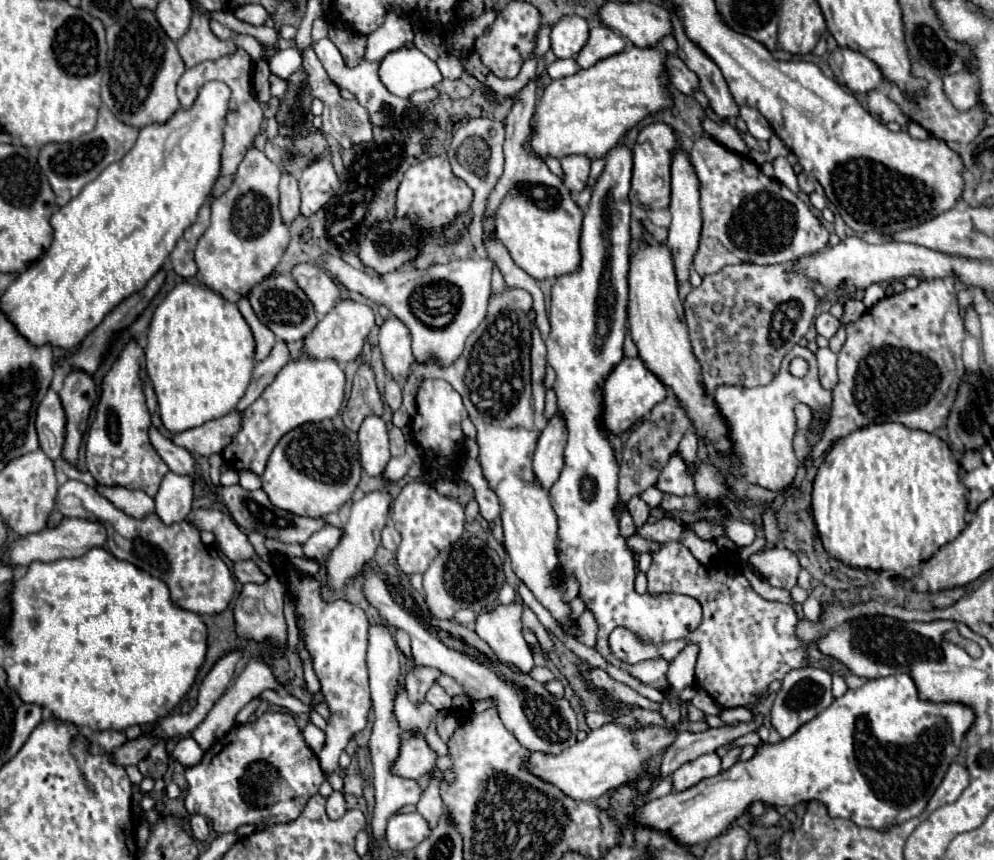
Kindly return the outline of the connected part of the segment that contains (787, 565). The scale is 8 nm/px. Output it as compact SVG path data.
M762 548L748 558L748 564L774 588L792 590L796 586L800 564L788 548Z

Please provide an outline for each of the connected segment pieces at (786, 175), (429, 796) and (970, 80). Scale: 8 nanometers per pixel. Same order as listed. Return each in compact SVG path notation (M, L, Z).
M782 156L774 158L774 160L772 160L772 166L774 166L774 178L776 178L780 184L788 186L792 192L800 192L796 174L794 174L794 170L792 170L792 166L788 164L786 158L782 158Z
M436 778L430 780L430 786L424 790L424 794L420 796L418 804L416 804L416 810L420 816L426 818L428 826L434 828L438 824L438 818L442 816L442 800L440 800L440 792L438 792L438 784L436 784Z
M958 72L958 74L948 74L942 78L944 84L944 94L952 102L954 108L966 112L978 104L978 80L970 72Z

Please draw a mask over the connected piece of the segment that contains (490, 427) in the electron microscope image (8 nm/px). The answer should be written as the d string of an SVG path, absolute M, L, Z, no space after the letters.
M506 286L500 294L492 294L488 302L488 314L478 326L478 330L468 338L468 344L464 348L464 354L452 368L438 370L436 366L420 364L408 378L404 386L406 398L414 398L414 392L418 386L416 382L422 382L424 378L444 378L454 386L454 390L462 396L464 406L470 414L472 424L476 426L476 442L480 446L478 462L482 466L484 478L490 486L490 490L496 492L500 506L502 506L502 528L504 528L504 548L512 560L514 574L530 588L530 592L538 598L538 602L560 622L560 626L566 624L570 606L562 600L564 586L556 584L554 570L558 570L556 560L556 514L548 500L548 490L536 484L536 476L532 470L532 456L536 448L536 440L540 432L534 426L534 408L532 408L532 390L530 390L530 348L532 348L532 330L534 322L530 320L532 310L532 296L530 292L522 288L510 288Z

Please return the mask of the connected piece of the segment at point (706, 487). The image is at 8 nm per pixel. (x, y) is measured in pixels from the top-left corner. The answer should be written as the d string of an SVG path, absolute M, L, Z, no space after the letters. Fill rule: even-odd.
M794 346L790 354L782 360L782 368L778 376L768 386L756 386L756 388L742 388L742 386L718 386L716 388L716 404L724 418L730 424L730 436L734 440L734 454L736 462L728 464L728 458L722 458L720 454L710 456L710 464L702 464L696 470L696 494L698 496L668 496L664 494L662 508L666 510L688 510L696 512L700 508L700 502L704 498L712 498L716 502L722 502L722 498L728 494L724 488L726 474L734 474L736 478L746 480L748 484L758 484L768 490L784 490L792 484L796 470L800 466L794 448L792 438L796 432L796 420L794 420L794 406L800 404L800 398L820 398L826 390L820 386L818 380L818 368L816 368L816 356L802 346ZM792 358L804 358L808 362L808 374L804 378L796 378L790 374L788 366Z

